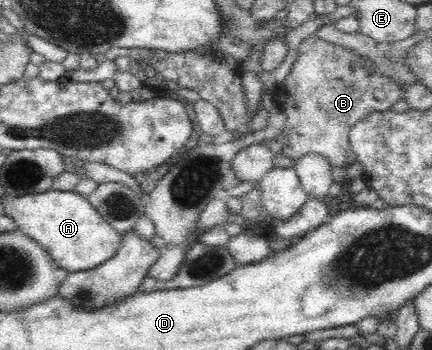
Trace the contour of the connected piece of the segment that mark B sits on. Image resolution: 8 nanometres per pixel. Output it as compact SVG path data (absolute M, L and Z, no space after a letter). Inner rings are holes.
M315 35L308 36L305 40L301 40L297 48L297 60L291 72L279 87L279 91L273 94L276 99L283 100L283 112L286 114L286 121L281 128L281 134L285 137L283 155L297 162L302 157L319 154L327 159L331 166L347 170L357 162L350 146L351 128L371 112L393 111L391 106L403 100L403 92L407 90L408 86L403 82L382 76L377 66L373 64L369 66L366 57L343 46L326 42Z

